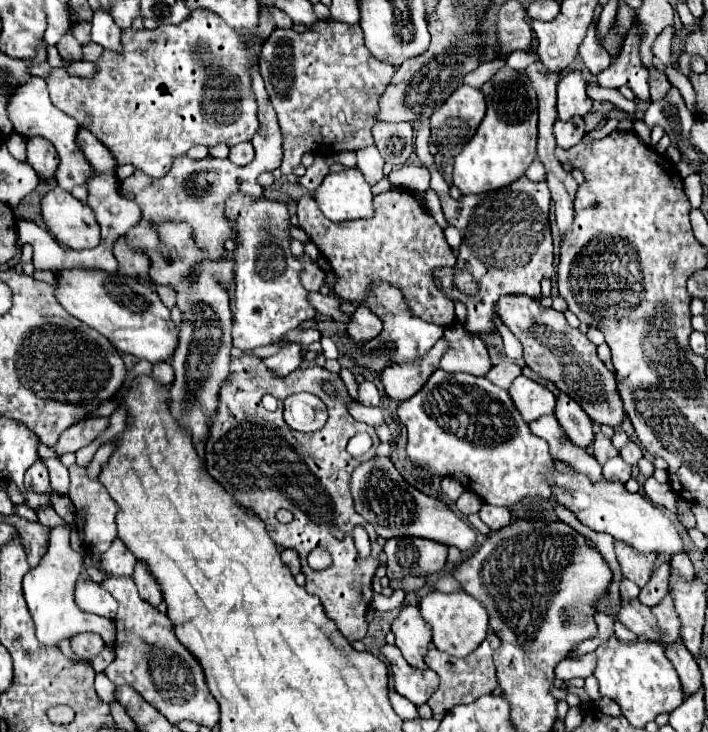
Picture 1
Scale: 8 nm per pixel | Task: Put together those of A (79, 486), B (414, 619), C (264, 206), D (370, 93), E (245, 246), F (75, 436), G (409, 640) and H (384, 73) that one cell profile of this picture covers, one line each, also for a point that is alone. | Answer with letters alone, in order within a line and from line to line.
A
B G
C E
D H
F

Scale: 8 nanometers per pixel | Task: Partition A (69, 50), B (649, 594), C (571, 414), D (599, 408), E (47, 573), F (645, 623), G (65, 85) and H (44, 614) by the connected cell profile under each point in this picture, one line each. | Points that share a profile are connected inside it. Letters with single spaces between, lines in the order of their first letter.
A
B
C
D
E H
F
G

